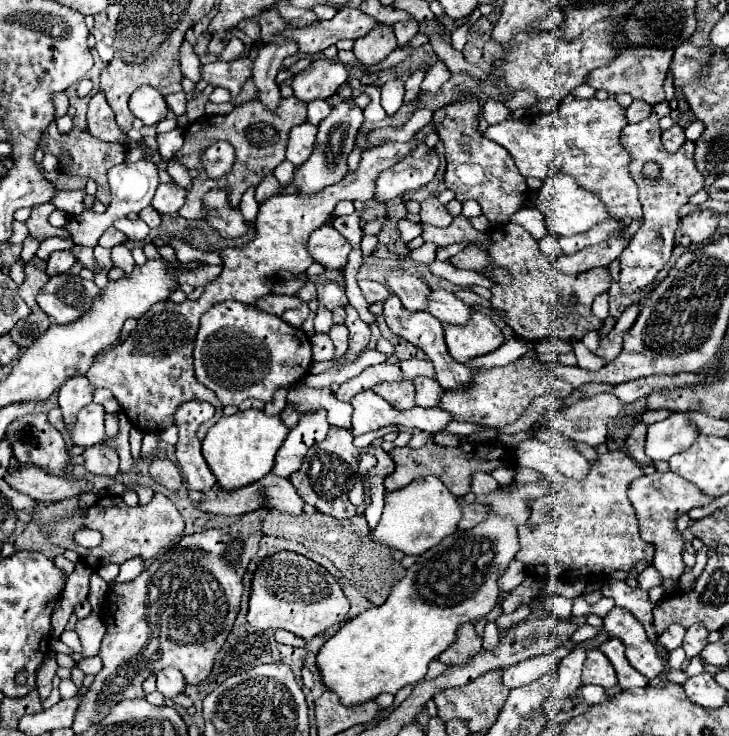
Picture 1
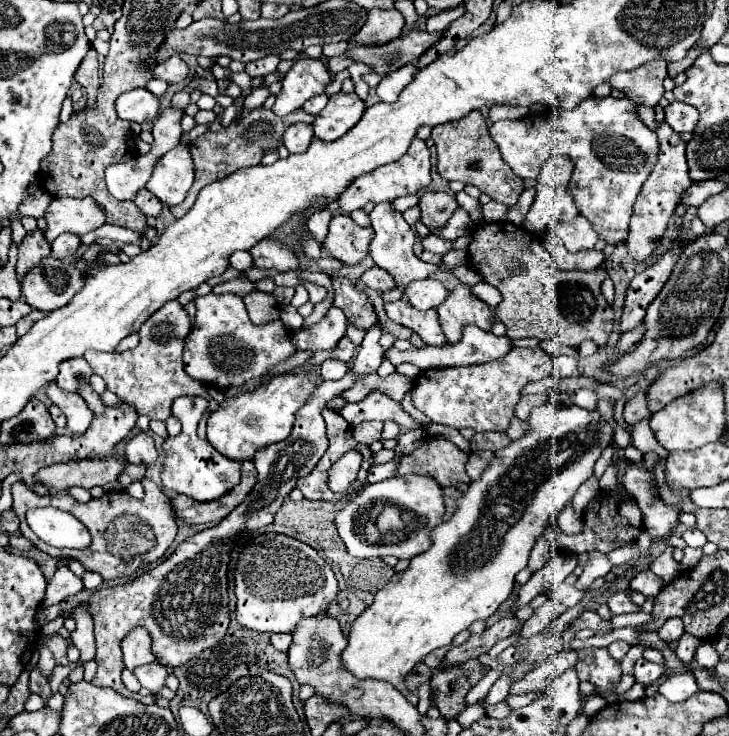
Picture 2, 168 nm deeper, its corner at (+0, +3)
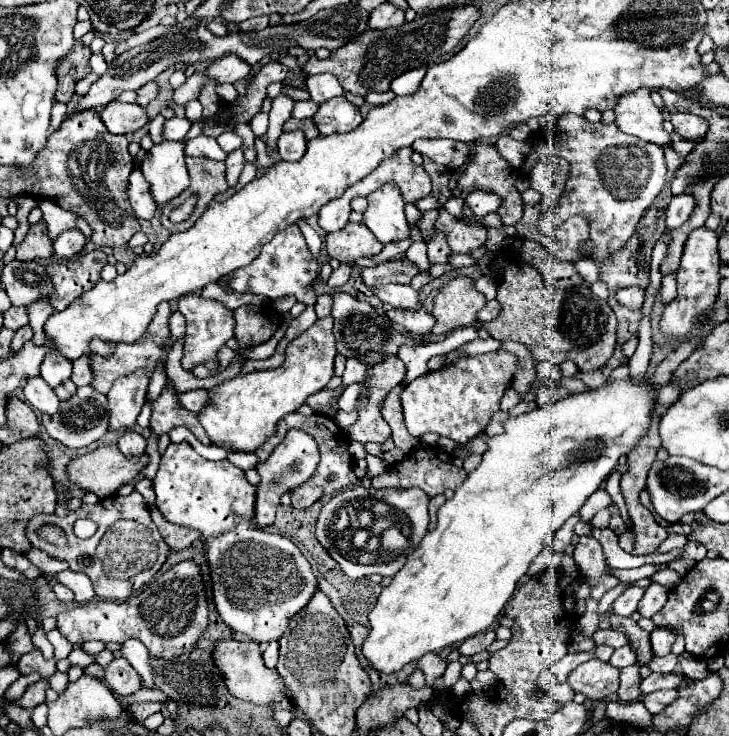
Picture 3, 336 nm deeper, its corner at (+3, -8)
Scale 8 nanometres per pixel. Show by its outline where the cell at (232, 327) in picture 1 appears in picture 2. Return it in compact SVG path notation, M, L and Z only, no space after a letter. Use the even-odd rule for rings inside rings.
M208 293L194 299L196 327L190 331L184 343L184 369L196 381L214 387L242 385L252 377L262 377L266 369L288 359L296 349L290 343L290 333L280 321L266 325L252 325L240 295L216 295Z

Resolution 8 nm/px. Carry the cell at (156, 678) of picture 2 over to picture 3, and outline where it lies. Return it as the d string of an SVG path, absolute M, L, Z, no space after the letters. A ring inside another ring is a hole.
M115 658L105 668L105 678L107 684L119 694L133 694L141 688L141 676L131 668L125 658Z

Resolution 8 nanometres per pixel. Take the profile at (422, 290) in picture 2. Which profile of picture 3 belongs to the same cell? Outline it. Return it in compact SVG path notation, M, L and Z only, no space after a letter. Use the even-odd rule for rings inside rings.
M387 284L387 288L375 288L375 296L381 302L389 302L393 308L401 310L419 310L423 304L419 300L419 292L411 286L399 286L399 284Z

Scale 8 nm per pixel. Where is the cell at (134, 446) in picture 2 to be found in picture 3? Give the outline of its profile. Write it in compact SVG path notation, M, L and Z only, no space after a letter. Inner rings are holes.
M129 430L129 432L125 432L125 434L119 438L117 446L119 446L119 450L123 452L125 458L139 458L139 456L145 454L147 442L145 442L145 438L143 438L141 434Z

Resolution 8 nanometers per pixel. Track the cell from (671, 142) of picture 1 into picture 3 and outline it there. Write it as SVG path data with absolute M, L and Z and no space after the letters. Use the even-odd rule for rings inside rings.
M673 114L671 124L685 140L691 140L691 142L697 142L707 132L705 120L701 120L701 116L693 116L693 114Z

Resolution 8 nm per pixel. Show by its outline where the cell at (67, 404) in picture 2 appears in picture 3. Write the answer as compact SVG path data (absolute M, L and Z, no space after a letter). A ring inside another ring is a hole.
M41 376L29 380L23 388L27 402L41 414L49 414L55 416L59 414L59 398L53 392L53 388L49 388L49 384L45 384L45 380Z

